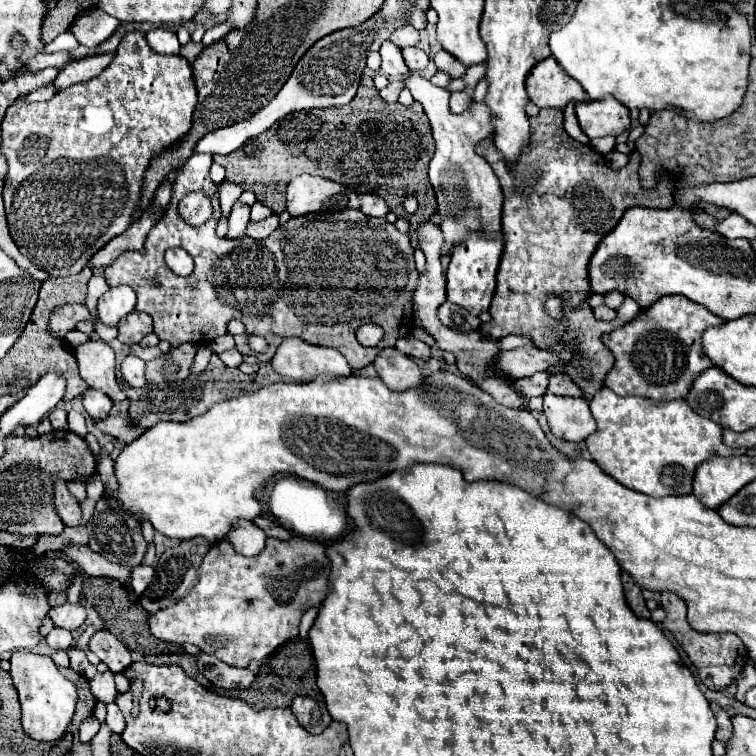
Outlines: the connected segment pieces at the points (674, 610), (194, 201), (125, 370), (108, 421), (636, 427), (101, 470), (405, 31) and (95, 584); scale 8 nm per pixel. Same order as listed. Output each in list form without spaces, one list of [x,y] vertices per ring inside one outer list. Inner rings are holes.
[[[662,592],[660,604],[666,610],[666,620],[662,622],[664,628],[670,630],[674,634],[674,638],[682,644],[682,648],[690,656],[692,664],[696,666],[696,672],[698,672],[702,684],[708,686],[710,690],[724,690],[730,684],[734,684],[736,678],[740,676],[740,672],[744,670],[746,662],[750,660],[748,652],[746,652],[746,646],[742,644],[742,640],[736,634],[724,634],[724,632],[700,634],[700,632],[692,630],[690,624],[688,624],[688,620],[686,620],[686,604],[674,592]]]
[[[190,192],[188,196],[184,196],[184,200],[180,202],[180,216],[188,224],[204,224],[212,216],[212,204],[208,196],[204,196],[204,192]]]
[[[126,356],[120,366],[120,374],[130,386],[146,386],[144,368],[146,368],[144,360],[140,360],[136,356]]]
[[[124,400],[114,404],[110,414],[104,420],[94,420],[94,424],[104,434],[110,434],[114,438],[122,438],[126,444],[132,442],[136,436],[140,436],[140,432],[144,432],[144,428],[138,428],[138,426],[130,424],[130,420],[128,420],[128,404],[124,404]]]
[[[604,388],[596,392],[594,400],[590,400],[590,410],[594,412],[594,420],[598,424],[598,430],[586,438],[586,448],[594,462],[616,482],[648,496],[690,494],[694,470],[702,460],[714,454],[734,454],[734,450],[722,442],[722,428],[716,422],[692,412],[684,400],[656,402],[644,396],[618,396],[610,388]]]
[[[108,456],[108,458],[102,458],[100,464],[98,464],[98,474],[102,478],[102,482],[108,486],[108,492],[116,490],[116,478],[114,478],[114,460]]]
[[[404,26],[404,28],[398,28],[394,34],[392,34],[392,42],[400,48],[406,48],[406,46],[416,46],[420,40],[420,32],[412,26]]]
[[[86,578],[82,584],[82,592],[86,596],[88,602],[94,604],[94,608],[98,610],[98,614],[102,616],[106,630],[112,632],[128,650],[136,650],[142,654],[150,654],[150,652],[182,652],[182,648],[178,644],[170,644],[170,642],[160,642],[160,640],[152,640],[152,632],[148,630],[148,614],[140,608],[138,596],[134,594],[134,590],[128,584],[120,584],[120,580],[114,578]]]

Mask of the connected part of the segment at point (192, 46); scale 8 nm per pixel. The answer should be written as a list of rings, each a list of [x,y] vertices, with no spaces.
[[[190,40],[186,46],[182,46],[180,56],[184,56],[188,62],[194,62],[200,50],[204,50],[204,44],[202,44],[202,42],[198,42],[198,44],[196,44],[196,42],[192,42],[192,40]]]

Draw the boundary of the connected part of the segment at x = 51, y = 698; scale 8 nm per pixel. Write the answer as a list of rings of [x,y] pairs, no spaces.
[[[14,652],[10,656],[10,664],[12,664],[10,676],[20,698],[24,732],[34,740],[46,740],[46,742],[58,740],[66,732],[74,716],[76,686],[60,674],[58,666],[50,656],[40,656],[32,652]]]

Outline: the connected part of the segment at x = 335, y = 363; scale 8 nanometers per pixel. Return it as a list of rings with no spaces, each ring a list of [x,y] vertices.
[[[286,338],[270,360],[270,366],[276,374],[300,382],[310,382],[328,372],[334,376],[352,374],[348,362],[340,352],[334,348],[314,346],[302,338]]]

